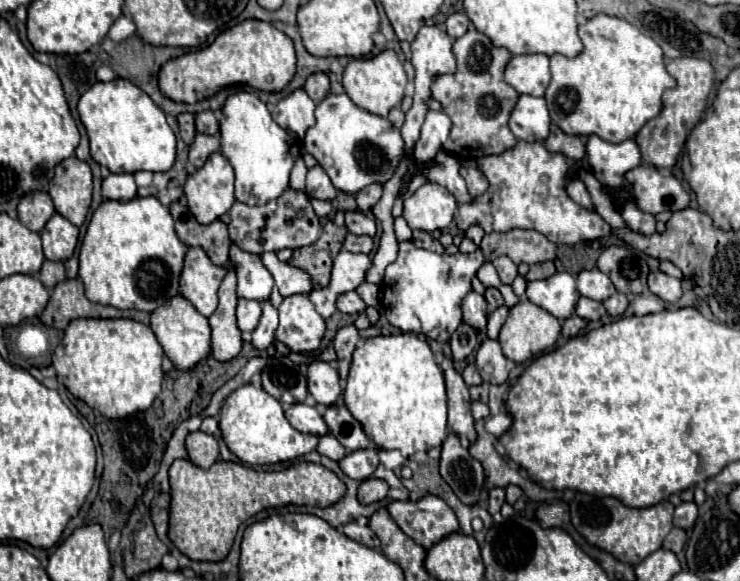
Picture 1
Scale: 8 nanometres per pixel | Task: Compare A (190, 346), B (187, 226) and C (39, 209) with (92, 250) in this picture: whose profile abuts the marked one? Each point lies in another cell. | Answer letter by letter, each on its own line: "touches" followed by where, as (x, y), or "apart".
A: touches (164, 302)
B: touches (175, 229)
C: apart

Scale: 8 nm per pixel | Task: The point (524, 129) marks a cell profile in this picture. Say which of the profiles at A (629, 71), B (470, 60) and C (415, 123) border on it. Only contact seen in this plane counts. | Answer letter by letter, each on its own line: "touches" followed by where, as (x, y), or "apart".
A: touches (547, 109)
B: touches (509, 117)
C: apart

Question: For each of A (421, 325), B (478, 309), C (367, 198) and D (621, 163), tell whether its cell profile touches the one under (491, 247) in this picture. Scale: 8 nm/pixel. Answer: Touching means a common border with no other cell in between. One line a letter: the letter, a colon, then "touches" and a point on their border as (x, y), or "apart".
A: touches (482, 252)
B: apart
C: apart
D: apart

